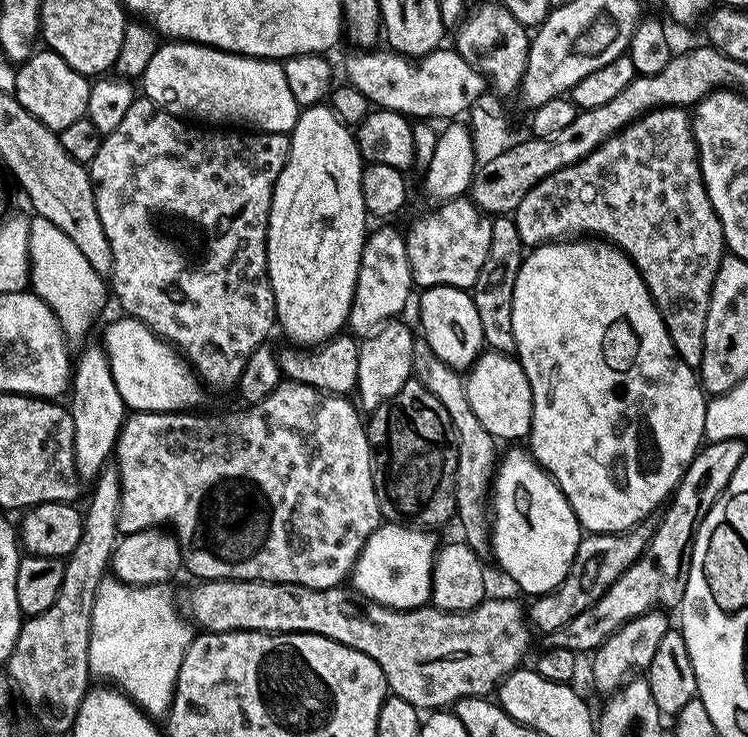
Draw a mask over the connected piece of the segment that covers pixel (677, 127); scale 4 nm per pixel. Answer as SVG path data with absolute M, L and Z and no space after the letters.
M655 108L653 112L648 112L632 124L627 124L621 132L599 144L589 156L582 158L574 166L566 166L562 170L550 174L550 178L538 182L538 186L534 186L534 190L530 190L530 194L526 194L526 198L522 198L522 202L516 207L514 219L518 226L518 234L522 234L522 242L526 246L550 244L569 238L603 238L607 243L613 244L614 247L629 256L636 269L642 274L642 278L652 295L652 301L658 306L658 310L666 322L666 330L674 342L674 350L682 358L682 362L686 362L691 368L699 369L702 362L702 338L706 338L706 310L710 306L714 278L726 255L726 245L722 222L710 202L708 191L704 185L700 169L700 155L696 149L696 139L692 133L692 118L685 109Z

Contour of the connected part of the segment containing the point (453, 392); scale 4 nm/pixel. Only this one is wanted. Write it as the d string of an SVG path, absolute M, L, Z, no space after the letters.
M417 339L412 359L412 375L442 406L446 406L446 414L450 414L452 430L456 433L456 453L458 466L454 474L454 498L456 499L455 519L460 520L460 528L464 531L463 543L474 550L481 558L492 556L492 525L490 523L490 497L492 495L492 481L496 478L498 463L498 441L492 437L490 430L478 422L474 410L470 410L470 398L466 398L464 389L465 377L457 369L442 362L434 350L430 350L424 339Z

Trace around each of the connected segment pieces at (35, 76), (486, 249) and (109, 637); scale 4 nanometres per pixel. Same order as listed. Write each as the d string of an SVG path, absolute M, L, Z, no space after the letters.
M47 50L33 51L32 55L16 68L16 100L27 112L34 114L38 122L42 122L57 134L66 130L66 126L87 117L91 89L89 77L66 66L61 56Z
M471 199L446 200L435 205L433 212L420 216L406 228L404 241L417 289L454 286L470 290L482 274L486 254L490 254L492 220Z
M106 578L98 586L98 594L92 611L92 629L88 647L88 670L97 681L115 686L129 696L143 712L153 718L167 717L176 693L178 670L182 658L194 635L191 623L182 615L181 609L172 601L172 592L167 583L123 584L115 578Z

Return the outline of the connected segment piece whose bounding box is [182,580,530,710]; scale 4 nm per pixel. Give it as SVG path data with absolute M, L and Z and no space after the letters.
M205 580L193 583L193 585L193 588L184 596L184 604L182 600L182 612L197 629L209 632L309 632L310 634L325 636L334 642L342 642L346 646L350 646L354 650L374 658L374 662L378 662L378 666L386 678L391 695L406 698L406 702L410 702L415 708L421 710L444 710L467 696L487 697L489 694L495 693L500 681L505 680L509 674L521 667L522 661L520 659L523 658L524 651L528 648L530 624L526 619L525 605L520 605L516 600L492 600L492 598L486 598L474 610L469 612L443 612L431 606L398 610L397 608L387 608L381 604L373 604L372 601L367 600L364 596L344 586L321 590L319 588L298 586L297 584L275 584L274 582L262 582L261 580Z

